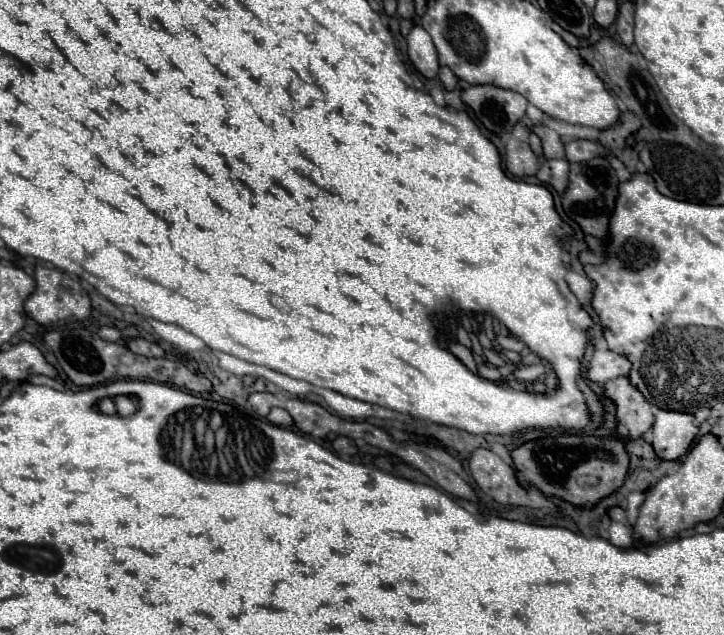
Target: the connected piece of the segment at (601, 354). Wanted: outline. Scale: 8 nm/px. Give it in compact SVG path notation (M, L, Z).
M596 350L588 362L586 378L590 382L604 384L606 380L626 376L628 372L630 372L630 362L624 356L614 354L610 350Z

